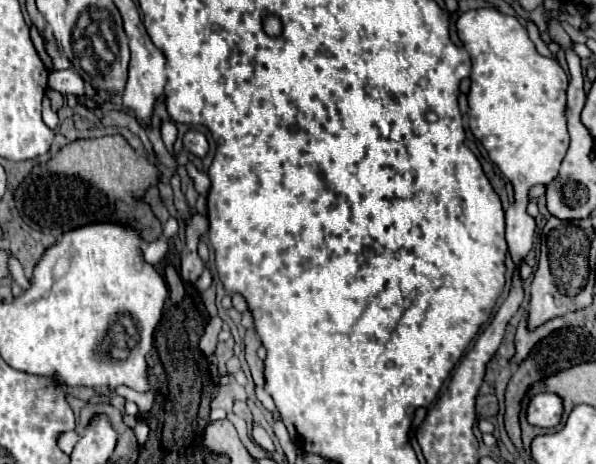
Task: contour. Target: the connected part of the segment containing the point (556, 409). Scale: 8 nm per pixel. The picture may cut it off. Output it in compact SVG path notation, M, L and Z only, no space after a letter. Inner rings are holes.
M537 393L527 405L527 421L537 427L557 427L563 417L563 399L555 393Z

